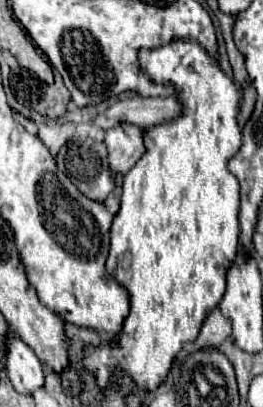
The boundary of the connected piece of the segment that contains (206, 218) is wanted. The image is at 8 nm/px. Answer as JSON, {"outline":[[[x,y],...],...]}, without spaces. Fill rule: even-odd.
{"outline":[[[171,41],[167,45],[161,45],[161,47],[155,47],[155,49],[139,49],[139,65],[141,69],[149,75],[149,79],[153,83],[161,83],[161,85],[173,85],[175,91],[177,91],[177,99],[181,103],[181,115],[171,119],[171,121],[165,121],[161,125],[153,125],[153,127],[147,127],[143,129],[143,143],[145,143],[145,155],[137,161],[137,165],[125,173],[123,177],[123,193],[121,193],[121,209],[119,213],[115,215],[113,219],[113,225],[111,225],[111,251],[109,251],[109,257],[107,257],[107,271],[111,277],[115,277],[121,285],[125,285],[125,289],[129,291],[129,301],[131,301],[131,313],[127,315],[125,323],[123,323],[123,329],[119,333],[119,343],[117,345],[109,345],[109,347],[101,347],[101,349],[89,349],[87,351],[87,357],[85,357],[85,367],[95,371],[95,375],[99,377],[99,385],[105,387],[109,383],[109,377],[113,373],[117,373],[119,369],[123,369],[141,389],[147,389],[147,391],[153,391],[163,379],[165,375],[169,373],[171,369],[171,363],[173,363],[173,357],[175,353],[179,353],[179,349],[189,343],[189,341],[195,341],[197,335],[199,335],[199,329],[201,329],[201,323],[203,319],[207,317],[207,313],[217,307],[221,303],[221,295],[225,293],[225,277],[227,277],[227,271],[231,267],[231,263],[235,261],[237,253],[239,253],[239,183],[237,183],[237,177],[231,175],[231,171],[227,169],[227,161],[239,151],[241,147],[241,131],[239,131],[239,125],[237,125],[237,115],[239,115],[239,89],[237,85],[225,75],[225,71],[217,65],[217,59],[211,57],[205,47],[201,47],[199,43],[193,43],[193,41]]]}

